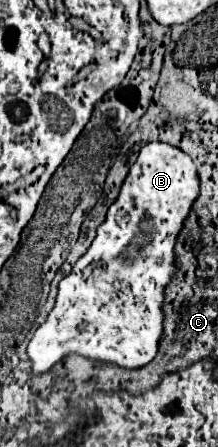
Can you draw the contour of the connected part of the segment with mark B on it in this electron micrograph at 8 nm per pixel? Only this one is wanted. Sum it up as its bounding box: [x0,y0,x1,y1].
[27,142,199,374]

